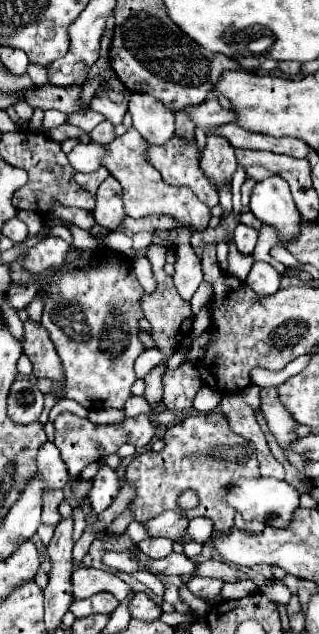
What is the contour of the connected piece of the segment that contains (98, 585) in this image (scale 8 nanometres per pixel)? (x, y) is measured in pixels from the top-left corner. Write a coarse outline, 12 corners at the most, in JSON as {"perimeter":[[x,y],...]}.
{"perimeter":[[105,569],[73,571],[73,595],[107,591],[125,601],[133,591]]}

